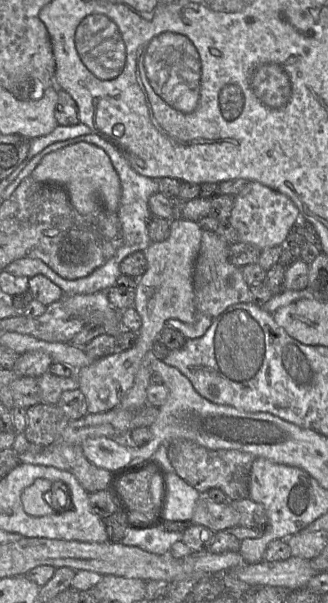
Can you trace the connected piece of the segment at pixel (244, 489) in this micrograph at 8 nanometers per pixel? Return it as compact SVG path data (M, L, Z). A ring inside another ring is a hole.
M184 439L173 440L168 446L168 459L180 478L201 494L218 488L227 495L229 501L249 498L250 473L255 458L239 450L209 450Z

